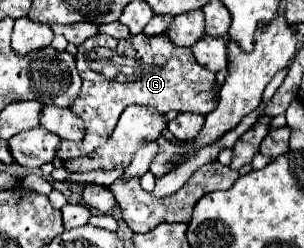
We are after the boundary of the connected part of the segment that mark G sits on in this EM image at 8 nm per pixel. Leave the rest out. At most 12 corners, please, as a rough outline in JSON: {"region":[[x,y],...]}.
{"region":[[167,35],[77,47],[83,87],[71,109],[81,143],[105,145],[131,103],[207,115],[215,73]]}

